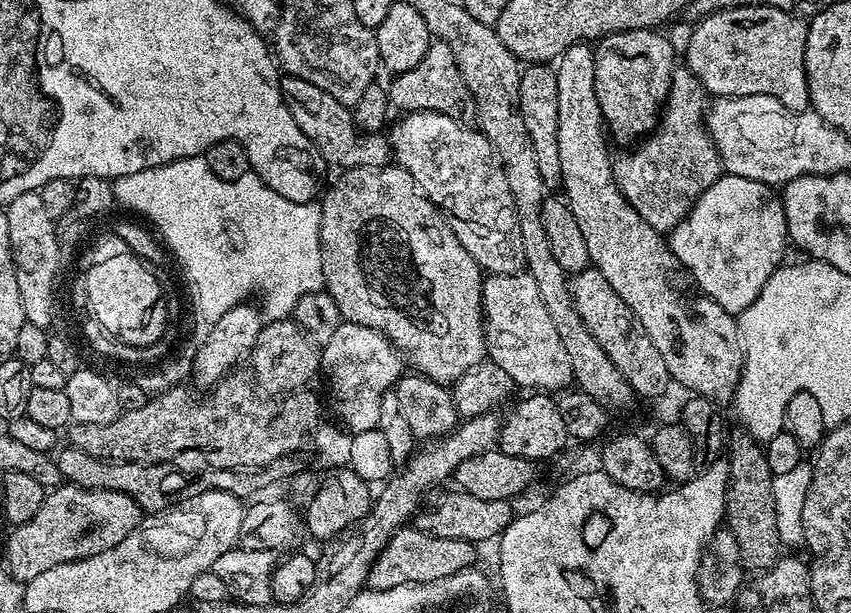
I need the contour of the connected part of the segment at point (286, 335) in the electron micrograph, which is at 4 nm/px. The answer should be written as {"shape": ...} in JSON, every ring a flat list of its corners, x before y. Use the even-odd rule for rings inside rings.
{"shape":[[268,320,258,334,258,342,252,348,250,363,256,375,254,384,264,394,291,394,303,389,312,375,320,372,321,349,317,341,305,332,295,320]]}

